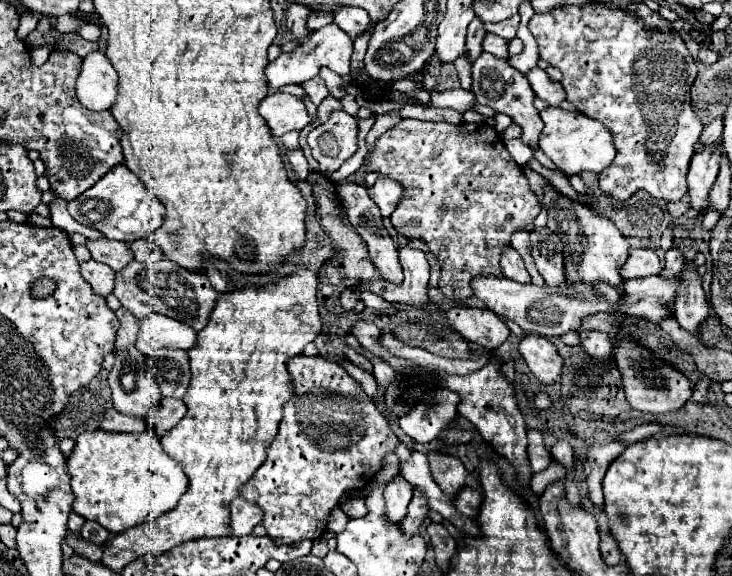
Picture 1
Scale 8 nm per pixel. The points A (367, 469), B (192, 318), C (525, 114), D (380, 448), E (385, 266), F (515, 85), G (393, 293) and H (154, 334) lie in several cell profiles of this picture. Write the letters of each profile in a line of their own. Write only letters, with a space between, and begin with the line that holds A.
A D
B
C F
E
G
H

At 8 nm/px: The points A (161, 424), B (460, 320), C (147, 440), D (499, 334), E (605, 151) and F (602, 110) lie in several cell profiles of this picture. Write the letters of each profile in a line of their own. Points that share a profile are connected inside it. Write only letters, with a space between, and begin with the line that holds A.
A
B D
C
E
F

